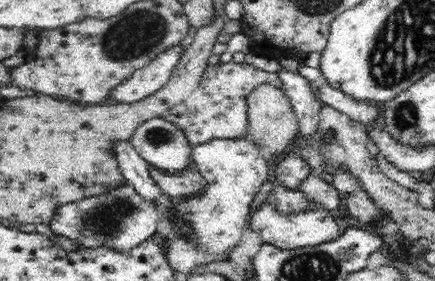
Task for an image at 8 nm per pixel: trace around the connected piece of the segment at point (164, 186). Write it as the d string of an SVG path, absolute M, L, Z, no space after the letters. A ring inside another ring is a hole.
M150 167L150 175L154 178L157 186L163 190L171 199L182 199L185 196L197 195L205 188L205 180L194 167L177 173L161 171Z

